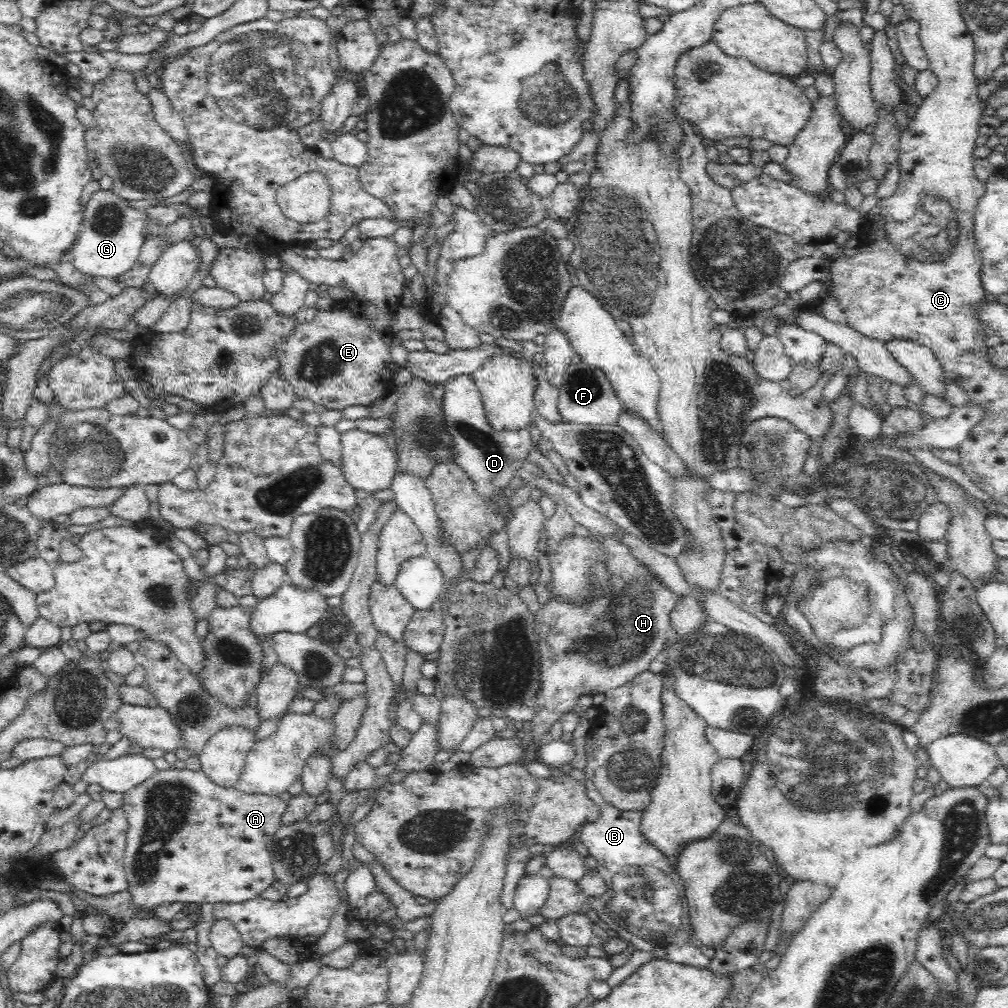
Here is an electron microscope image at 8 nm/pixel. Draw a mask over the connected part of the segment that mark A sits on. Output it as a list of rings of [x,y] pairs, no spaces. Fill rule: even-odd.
[[[171,766],[166,770],[157,770],[150,778],[125,792],[122,808],[126,812],[128,825],[130,825],[127,833],[127,845],[125,846],[125,875],[128,881],[128,891],[132,895],[132,903],[138,907],[141,914],[152,915],[154,908],[164,902],[208,902],[208,904],[246,902],[246,899],[260,897],[261,892],[275,881],[272,856],[270,856],[267,844],[282,827],[282,816],[287,810],[287,803],[278,796],[246,794],[236,788],[221,788],[221,786],[216,786],[213,782],[210,782],[202,770],[192,771],[186,767],[178,770]]]

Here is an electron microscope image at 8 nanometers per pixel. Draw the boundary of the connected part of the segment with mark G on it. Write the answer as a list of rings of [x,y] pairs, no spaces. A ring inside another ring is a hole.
[[[99,189],[91,196],[85,206],[85,218],[82,222],[80,237],[72,250],[72,265],[82,275],[116,279],[128,273],[138,261],[144,244],[144,214],[127,206],[124,199],[112,193],[112,190]]]

